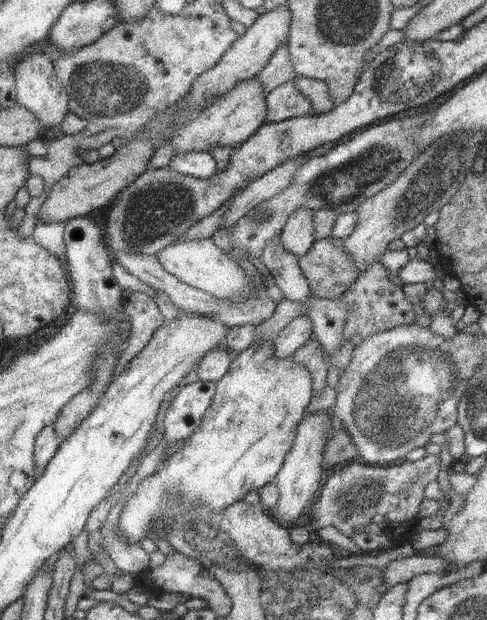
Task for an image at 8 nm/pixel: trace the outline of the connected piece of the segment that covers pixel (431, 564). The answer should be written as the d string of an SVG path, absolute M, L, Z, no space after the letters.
M416 553L409 558L391 560L384 569L385 588L400 582L407 582L418 574L441 574L445 567L447 567L447 560L439 560L439 558L431 555L425 556L422 553Z

